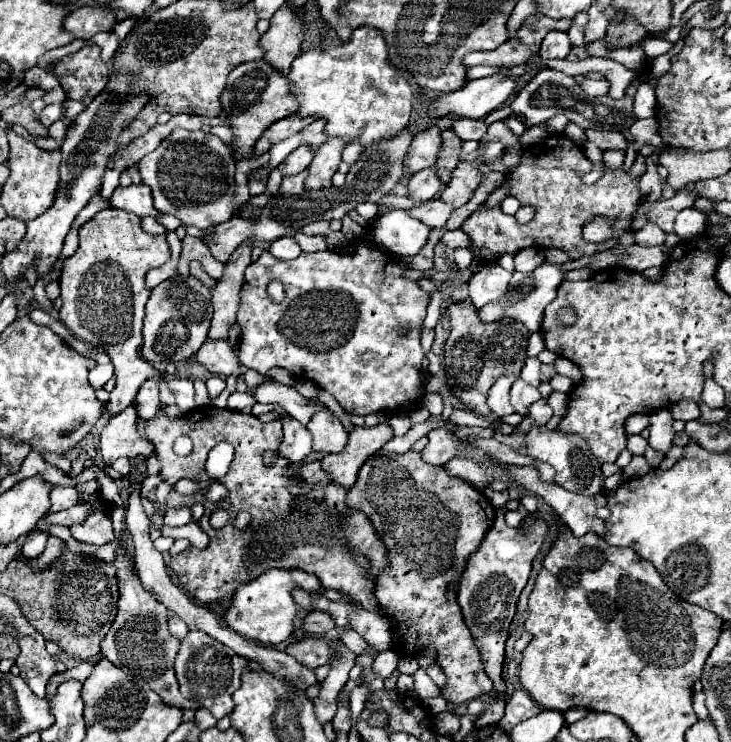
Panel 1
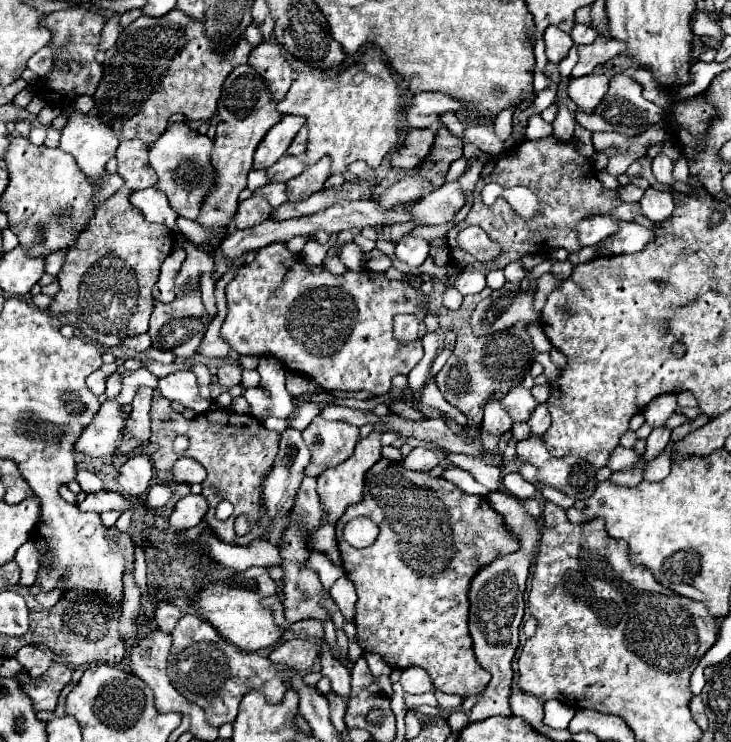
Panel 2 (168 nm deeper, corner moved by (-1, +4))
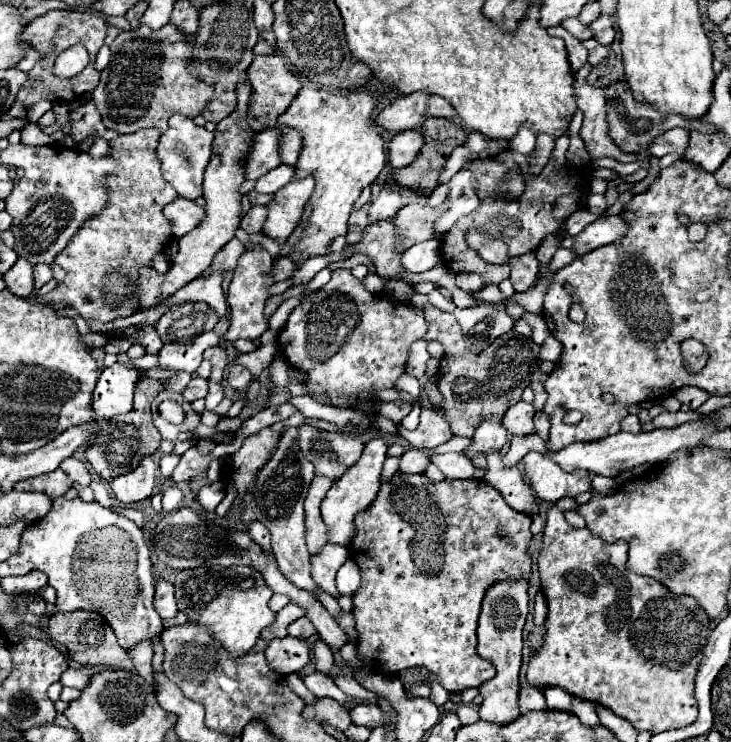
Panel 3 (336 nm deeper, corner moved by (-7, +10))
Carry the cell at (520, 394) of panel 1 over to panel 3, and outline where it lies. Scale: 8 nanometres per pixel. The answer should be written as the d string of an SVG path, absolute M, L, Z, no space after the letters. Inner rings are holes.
M518 402L504 414L504 426L510 436L526 436L534 432L534 406L528 402Z

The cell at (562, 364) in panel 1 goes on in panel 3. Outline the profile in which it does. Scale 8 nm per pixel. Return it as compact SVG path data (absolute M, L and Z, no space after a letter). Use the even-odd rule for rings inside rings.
M548 336L548 338L544 340L544 344L542 344L540 358L542 358L542 360L548 360L548 362L554 364L554 362L558 362L560 354L562 354L562 344L560 344L554 336Z

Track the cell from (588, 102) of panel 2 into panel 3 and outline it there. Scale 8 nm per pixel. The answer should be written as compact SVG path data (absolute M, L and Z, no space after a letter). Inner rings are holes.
M584 68L576 72L576 82L574 82L574 96L578 102L578 110L584 114L584 122L580 128L580 136L584 140L584 146L592 158L616 158L622 163L635 161L648 161L646 154L640 156L630 156L620 152L612 140L608 138L608 126L606 126L606 100L604 100L604 90L594 88L586 82L584 78Z

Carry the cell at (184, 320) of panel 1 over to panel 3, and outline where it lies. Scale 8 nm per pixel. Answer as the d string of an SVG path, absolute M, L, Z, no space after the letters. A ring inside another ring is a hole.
M186 302L170 308L156 324L156 332L164 344L190 344L196 336L214 330L218 322L216 312L204 302Z

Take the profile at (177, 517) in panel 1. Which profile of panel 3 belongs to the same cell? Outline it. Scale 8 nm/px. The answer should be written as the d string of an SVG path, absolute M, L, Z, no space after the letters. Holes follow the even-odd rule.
M212 482L208 486L204 486L200 492L198 492L198 502L206 508L206 510L216 510L216 506L222 502L226 494L226 488L222 482Z

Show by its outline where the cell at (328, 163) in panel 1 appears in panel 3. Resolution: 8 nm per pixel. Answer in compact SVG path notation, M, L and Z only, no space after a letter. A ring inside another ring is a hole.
M302 178L292 180L288 186L278 190L272 200L266 204L268 208L268 220L262 228L262 232L276 242L284 244L288 236L294 232L298 222L304 214L304 204L308 202L310 194L314 192L314 178Z

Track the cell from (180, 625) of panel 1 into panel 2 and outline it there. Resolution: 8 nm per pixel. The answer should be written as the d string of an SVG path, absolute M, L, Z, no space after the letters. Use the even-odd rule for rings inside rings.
M160 604L158 610L156 610L154 620L156 620L156 624L158 624L162 630L172 632L174 626L176 626L176 622L178 622L182 616L184 616L184 612L182 612L178 606L174 606L174 604Z

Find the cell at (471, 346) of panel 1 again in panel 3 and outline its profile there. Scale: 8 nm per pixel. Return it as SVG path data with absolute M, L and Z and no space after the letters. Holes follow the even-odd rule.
M430 302L424 304L424 318L428 320L428 332L424 340L436 340L444 344L444 356L440 360L438 370L438 390L444 396L442 410L452 428L454 436L472 438L474 430L484 420L500 420L512 404L520 402L524 388L530 384L532 374L540 366L540 346L532 342L532 338L522 338L518 334L500 336L490 348L486 348L480 356L470 354L464 344L464 336L460 326L452 314L446 314L434 308Z

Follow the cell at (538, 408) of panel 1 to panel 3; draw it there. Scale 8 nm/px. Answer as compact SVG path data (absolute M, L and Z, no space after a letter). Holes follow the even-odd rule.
M536 412L534 416L534 424L536 424L536 434L546 442L548 440L548 430L550 430L550 420L544 412Z

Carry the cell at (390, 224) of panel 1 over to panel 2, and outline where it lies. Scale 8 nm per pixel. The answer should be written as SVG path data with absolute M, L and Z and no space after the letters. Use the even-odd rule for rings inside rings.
M408 232L396 240L396 256L410 266L420 266L428 256L428 242Z

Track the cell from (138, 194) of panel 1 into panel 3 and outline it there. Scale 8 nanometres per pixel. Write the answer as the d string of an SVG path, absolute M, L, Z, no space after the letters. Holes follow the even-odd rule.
M178 198L172 204L164 206L164 216L172 224L172 236L180 238L188 234L192 228L196 228L196 224L200 224L200 220L204 218L204 206Z

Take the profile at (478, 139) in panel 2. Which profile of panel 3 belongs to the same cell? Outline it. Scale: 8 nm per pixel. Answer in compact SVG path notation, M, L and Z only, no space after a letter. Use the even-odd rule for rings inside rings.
M468 132L468 138L464 142L464 146L470 148L472 152L482 152L486 148L486 144L488 144L488 138L480 132Z

